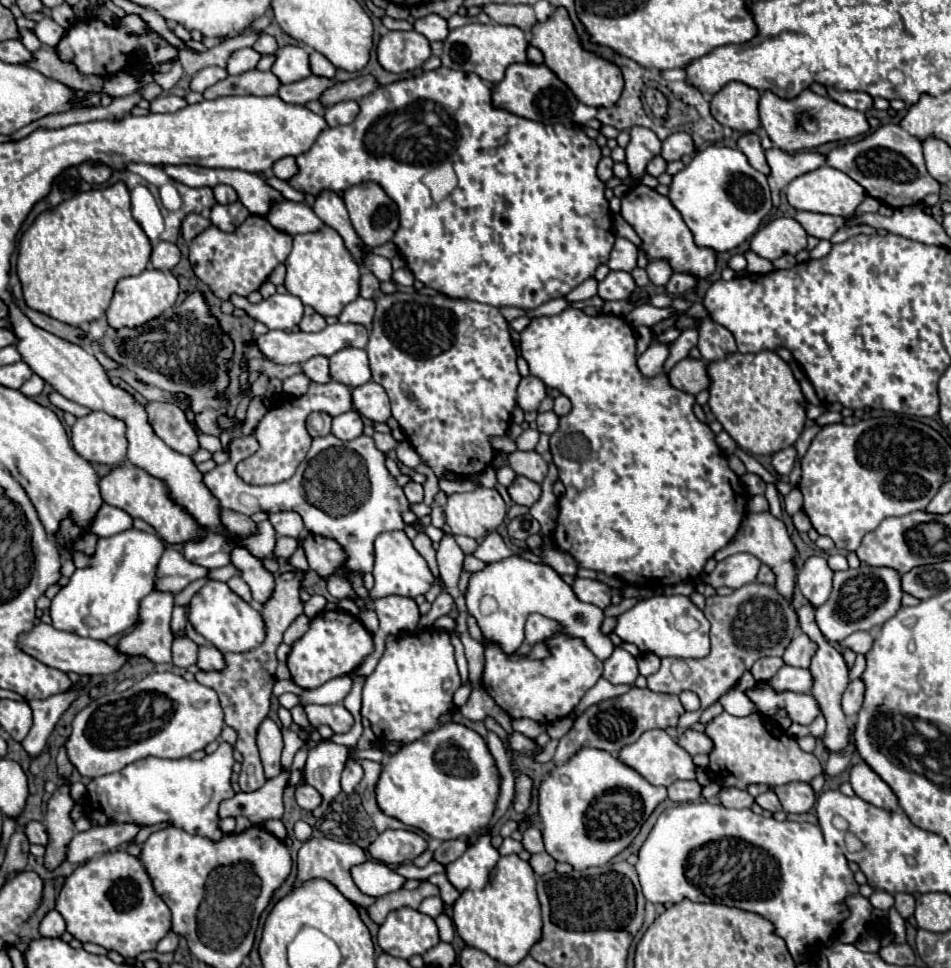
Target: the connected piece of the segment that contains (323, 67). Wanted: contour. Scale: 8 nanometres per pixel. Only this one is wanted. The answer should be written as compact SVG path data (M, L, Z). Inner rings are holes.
M311 50L309 58L311 58L311 72L313 74L317 74L317 76L335 76L335 66L323 54Z

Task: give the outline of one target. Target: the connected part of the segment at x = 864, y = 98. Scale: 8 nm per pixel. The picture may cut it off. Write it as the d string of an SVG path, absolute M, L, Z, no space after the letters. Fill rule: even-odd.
M833 86L827 88L827 94L829 98L833 98L835 102L847 106L847 108L855 108L855 110L861 110L861 112L867 112L873 104L873 98L865 92L841 92L841 90L835 90Z

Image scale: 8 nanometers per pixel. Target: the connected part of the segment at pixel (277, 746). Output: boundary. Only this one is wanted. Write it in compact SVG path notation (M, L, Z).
M265 718L257 730L257 748L261 754L265 776L275 778L281 772L279 758L283 750L283 738L279 726L271 718Z

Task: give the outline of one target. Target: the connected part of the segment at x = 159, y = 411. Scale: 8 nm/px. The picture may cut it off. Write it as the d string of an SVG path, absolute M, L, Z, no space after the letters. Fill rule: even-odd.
M147 402L145 412L149 416L153 432L173 450L189 456L199 448L197 434L193 432L185 414L175 404Z

